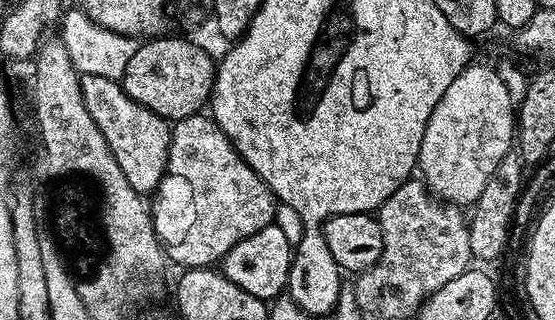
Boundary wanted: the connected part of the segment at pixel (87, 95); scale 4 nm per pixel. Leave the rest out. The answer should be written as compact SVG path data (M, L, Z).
M85 74L80 76L79 82L81 99L85 99L85 108L89 111L93 123L97 123L101 135L105 135L109 151L113 151L113 159L117 159L125 179L129 179L129 183L140 195L154 194L168 171L171 125L167 118L129 99L118 80Z

